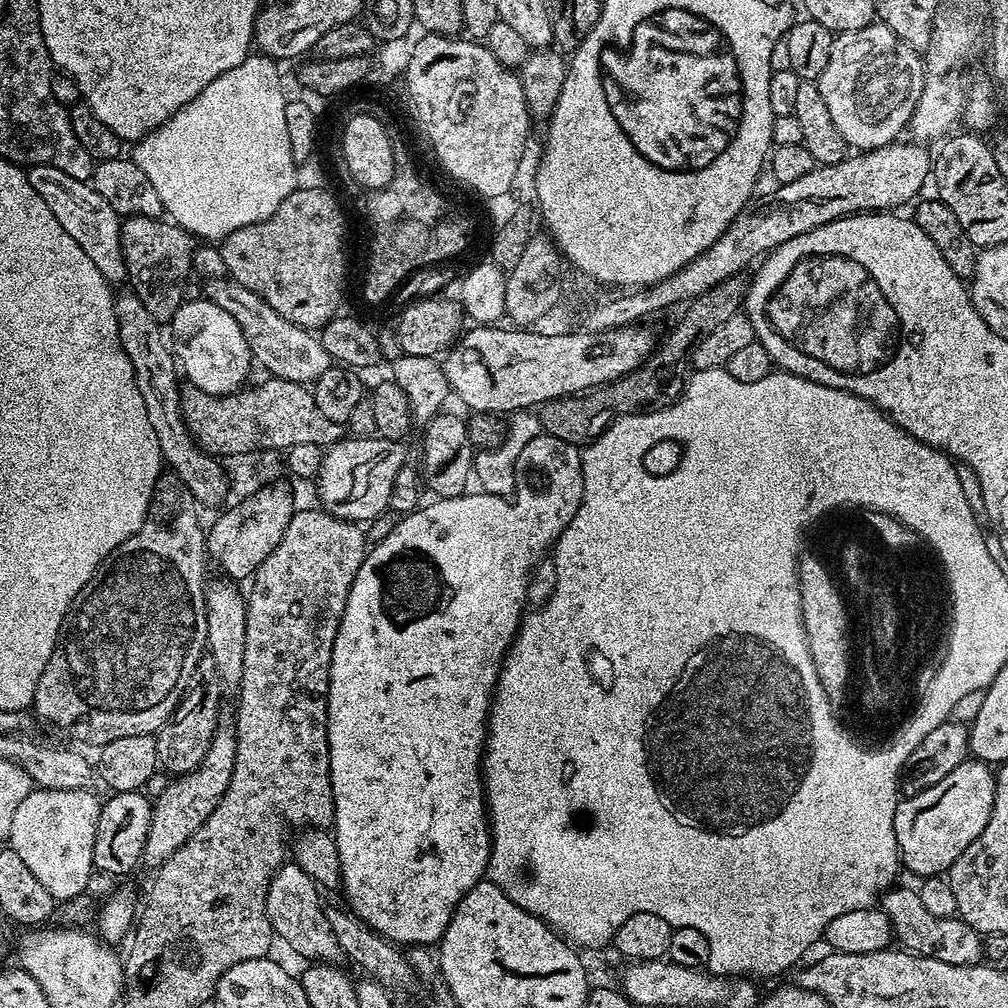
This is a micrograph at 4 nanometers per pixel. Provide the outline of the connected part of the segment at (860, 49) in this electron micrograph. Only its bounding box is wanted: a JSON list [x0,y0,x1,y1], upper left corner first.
[819,22,925,150]

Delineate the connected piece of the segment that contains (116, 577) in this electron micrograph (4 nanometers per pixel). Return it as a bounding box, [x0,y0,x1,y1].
[32,474,208,746]

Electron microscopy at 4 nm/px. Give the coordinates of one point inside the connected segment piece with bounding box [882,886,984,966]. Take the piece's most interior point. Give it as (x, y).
(950, 939)

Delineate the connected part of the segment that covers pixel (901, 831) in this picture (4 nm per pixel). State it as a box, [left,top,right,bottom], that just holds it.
[894,758,996,878]

